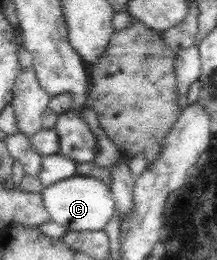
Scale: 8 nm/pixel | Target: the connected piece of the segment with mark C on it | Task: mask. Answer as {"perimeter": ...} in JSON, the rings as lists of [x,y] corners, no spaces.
{"perimeter":[[[74,175],[68,180],[42,187],[40,191],[51,220],[66,227],[67,232],[103,231],[110,219],[115,219],[115,201],[111,188],[98,177]]]}

